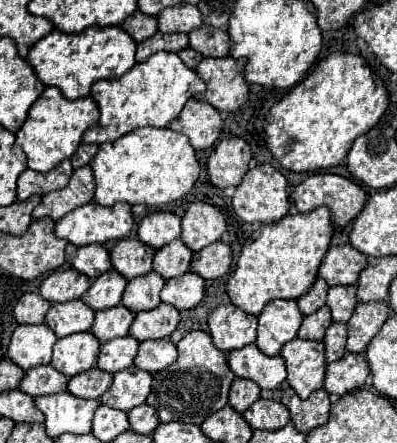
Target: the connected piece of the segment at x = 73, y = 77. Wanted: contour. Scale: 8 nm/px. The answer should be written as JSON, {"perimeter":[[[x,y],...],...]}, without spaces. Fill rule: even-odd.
{"perimeter":[[[88,27],[82,33],[66,35],[58,29],[36,41],[26,55],[26,63],[44,85],[58,87],[66,99],[80,99],[90,95],[90,85],[100,79],[120,77],[134,67],[136,43],[120,27]]]}

